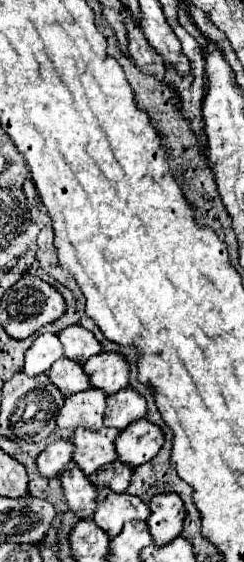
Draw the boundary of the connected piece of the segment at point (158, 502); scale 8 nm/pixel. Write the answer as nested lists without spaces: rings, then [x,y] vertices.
[[[158,494],[150,502],[150,518],[146,520],[152,534],[154,546],[166,546],[182,530],[182,520],[186,516],[184,504],[178,494]]]

